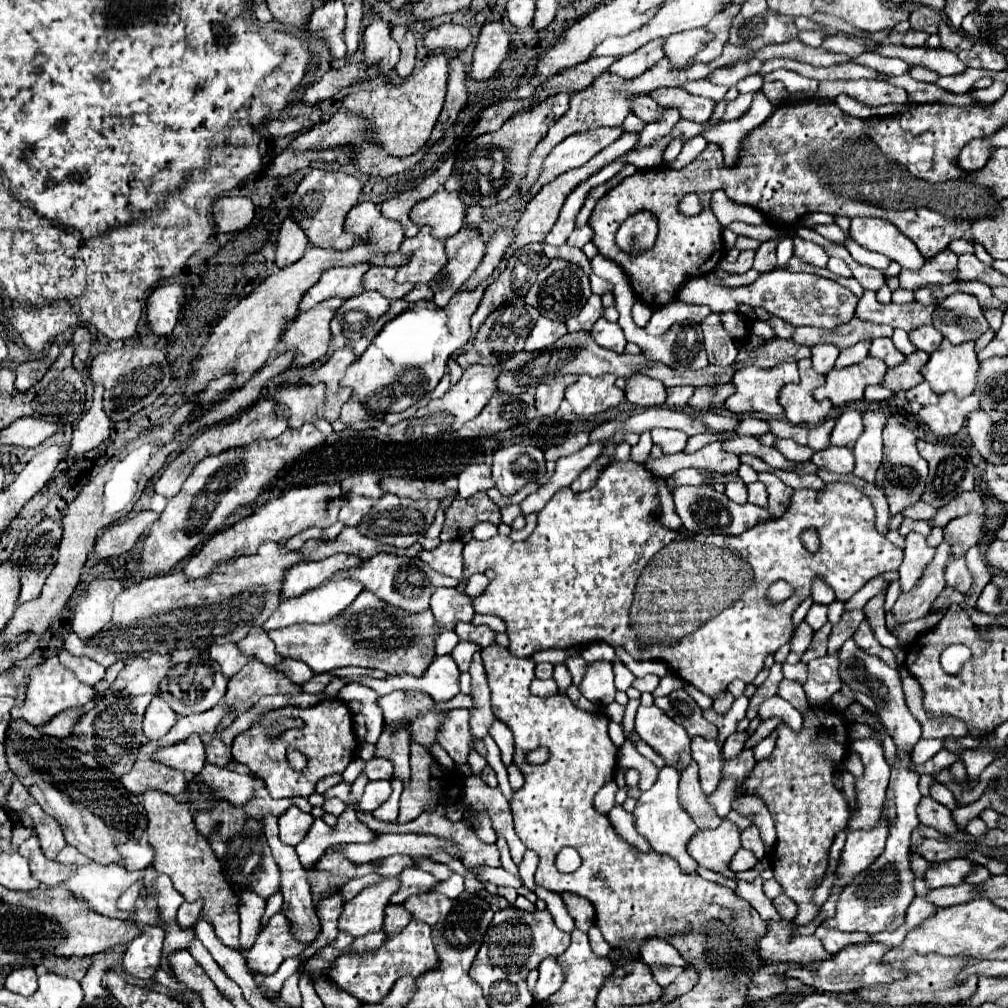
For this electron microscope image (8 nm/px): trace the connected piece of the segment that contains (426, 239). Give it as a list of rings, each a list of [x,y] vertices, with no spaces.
[[[420,227],[416,237],[404,239],[400,251],[408,255],[408,263],[398,267],[396,283],[430,283],[446,263],[444,241],[434,239],[430,227]]]

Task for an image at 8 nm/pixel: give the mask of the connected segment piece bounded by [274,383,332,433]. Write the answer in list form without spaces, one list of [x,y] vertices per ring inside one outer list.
[[[300,385],[294,389],[282,389],[274,395],[276,403],[284,403],[290,409],[290,427],[300,427],[304,421],[322,423],[322,431],[330,433],[332,427],[326,419],[320,419],[320,411],[326,401],[326,385]]]

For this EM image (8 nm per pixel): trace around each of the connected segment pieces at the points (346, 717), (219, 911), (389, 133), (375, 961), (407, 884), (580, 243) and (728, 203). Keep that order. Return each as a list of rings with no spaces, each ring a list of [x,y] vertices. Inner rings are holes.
[[[328,697],[310,709],[298,709],[298,707],[274,709],[260,715],[260,719],[254,719],[254,721],[256,725],[252,723],[250,729],[240,733],[236,741],[232,743],[232,757],[236,757],[238,763],[248,765],[250,771],[266,783],[266,789],[274,799],[308,797],[322,777],[332,773],[342,773],[344,765],[350,763],[350,759],[354,757],[354,751],[358,749],[352,713],[348,705],[340,699]],[[280,717],[300,717],[304,725],[300,729],[288,729],[280,739],[268,739],[266,737],[268,725]],[[288,747],[298,749],[306,757],[308,765],[302,771],[292,769],[292,765],[288,763],[286,759]]]
[[[160,791],[142,793],[142,803],[148,815],[148,841],[156,847],[156,859],[152,861],[158,873],[164,873],[172,879],[174,889],[188,901],[196,899],[204,901],[204,911],[200,913],[216,931],[216,937],[230,949],[236,949],[240,943],[240,917],[236,915],[236,907],[240,907],[240,897],[232,891],[228,881],[222,875],[220,861],[216,859],[210,843],[196,831],[192,821],[192,813],[186,803],[178,803],[172,795]]]
[[[436,55],[418,73],[412,73],[400,85],[382,83],[368,91],[356,89],[348,97],[344,97],[342,105],[348,111],[356,111],[358,115],[364,115],[364,119],[368,119],[368,127],[372,127],[376,143],[380,143],[388,155],[394,157],[412,155],[420,147],[424,147],[438,121],[438,115],[444,105],[446,83],[448,83],[448,57]]]
[[[412,919],[400,935],[386,939],[378,951],[364,955],[348,953],[336,959],[336,965],[328,971],[328,979],[332,979],[340,989],[348,991],[362,1003],[378,1003],[382,1001],[382,997],[386,997],[386,993],[392,989],[396,979],[404,975],[418,977],[436,967],[436,951],[430,933],[432,931],[426,923]]]
[[[418,867],[404,869],[402,875],[398,875],[398,879],[400,879],[400,889],[392,895],[390,903],[404,903],[410,895],[428,893],[438,883],[430,873],[426,873]]]
[[[586,223],[582,227],[576,227],[570,237],[568,237],[568,245],[574,245],[574,247],[584,247],[588,241],[592,239],[592,227]]]
[[[714,191],[710,205],[722,227],[728,227],[734,221],[742,221],[742,223],[750,223],[750,225],[762,225],[766,221],[764,213],[760,213],[754,207],[732,201],[724,191]]]

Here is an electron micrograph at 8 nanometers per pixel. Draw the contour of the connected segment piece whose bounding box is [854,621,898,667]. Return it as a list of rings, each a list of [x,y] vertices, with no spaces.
[[[862,621],[860,627],[856,629],[856,633],[854,633],[854,643],[856,643],[862,651],[868,651],[868,655],[880,655],[880,659],[884,659],[884,663],[890,663],[892,667],[898,667],[894,653],[892,653],[890,649],[882,647],[882,645],[876,641],[876,637],[874,637],[872,631],[870,631],[868,621]]]

